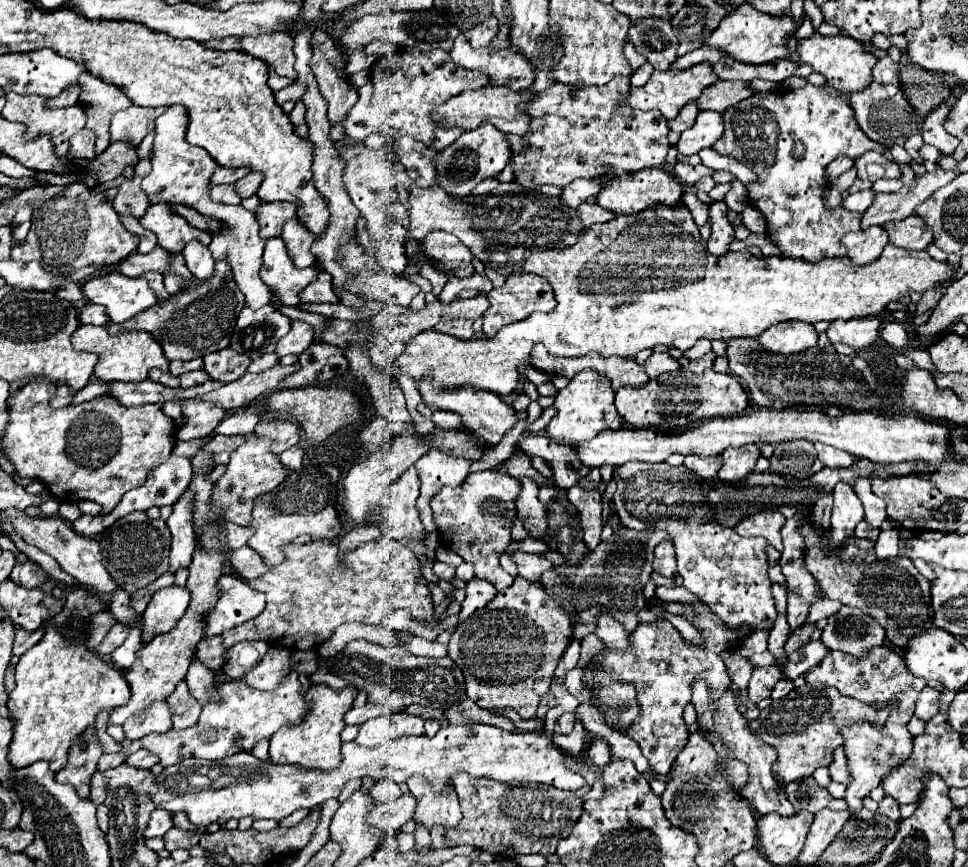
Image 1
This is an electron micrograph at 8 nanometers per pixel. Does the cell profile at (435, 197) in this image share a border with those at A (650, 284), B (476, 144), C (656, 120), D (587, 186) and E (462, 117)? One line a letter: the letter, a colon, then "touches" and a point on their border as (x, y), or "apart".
A: touches (551, 248)
B: touches (449, 194)
C: touches (523, 187)
D: touches (567, 204)
E: apart

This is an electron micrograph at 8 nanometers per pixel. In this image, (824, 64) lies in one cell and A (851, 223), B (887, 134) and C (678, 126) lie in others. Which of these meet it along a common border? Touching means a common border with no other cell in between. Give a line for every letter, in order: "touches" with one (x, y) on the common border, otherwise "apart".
A: touches (837, 89)
B: touches (870, 80)
C: apart

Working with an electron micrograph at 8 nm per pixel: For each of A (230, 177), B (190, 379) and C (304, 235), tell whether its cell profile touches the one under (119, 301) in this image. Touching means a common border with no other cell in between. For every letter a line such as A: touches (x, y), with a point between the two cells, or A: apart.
A: apart
B: apart
C: apart

